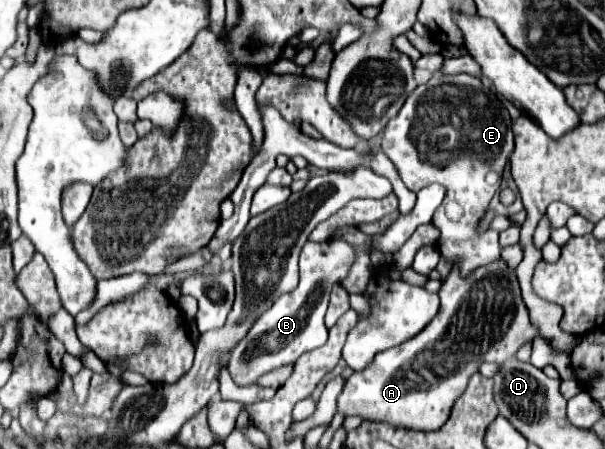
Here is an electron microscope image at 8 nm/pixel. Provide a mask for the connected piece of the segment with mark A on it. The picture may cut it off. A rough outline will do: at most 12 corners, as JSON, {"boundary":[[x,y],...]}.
{"boundary":[[502,259],[352,373],[338,413],[436,431],[538,335]]}

